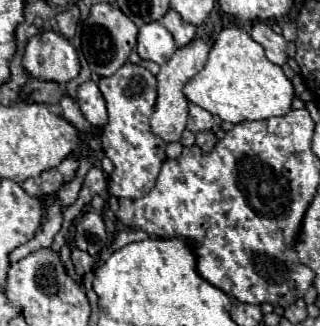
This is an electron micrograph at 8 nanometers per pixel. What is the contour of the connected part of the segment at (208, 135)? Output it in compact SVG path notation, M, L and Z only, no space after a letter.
M205 130L205 132L197 134L197 144L201 146L203 152L209 152L215 146L215 142L217 142L217 138L215 138L215 134L211 130Z

